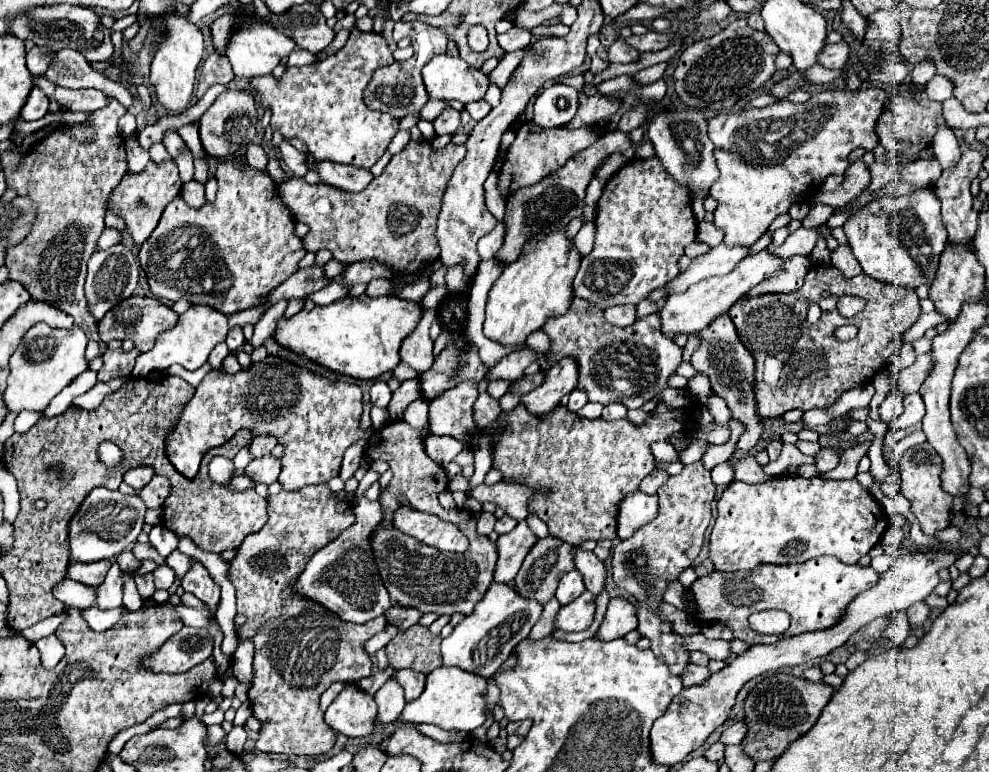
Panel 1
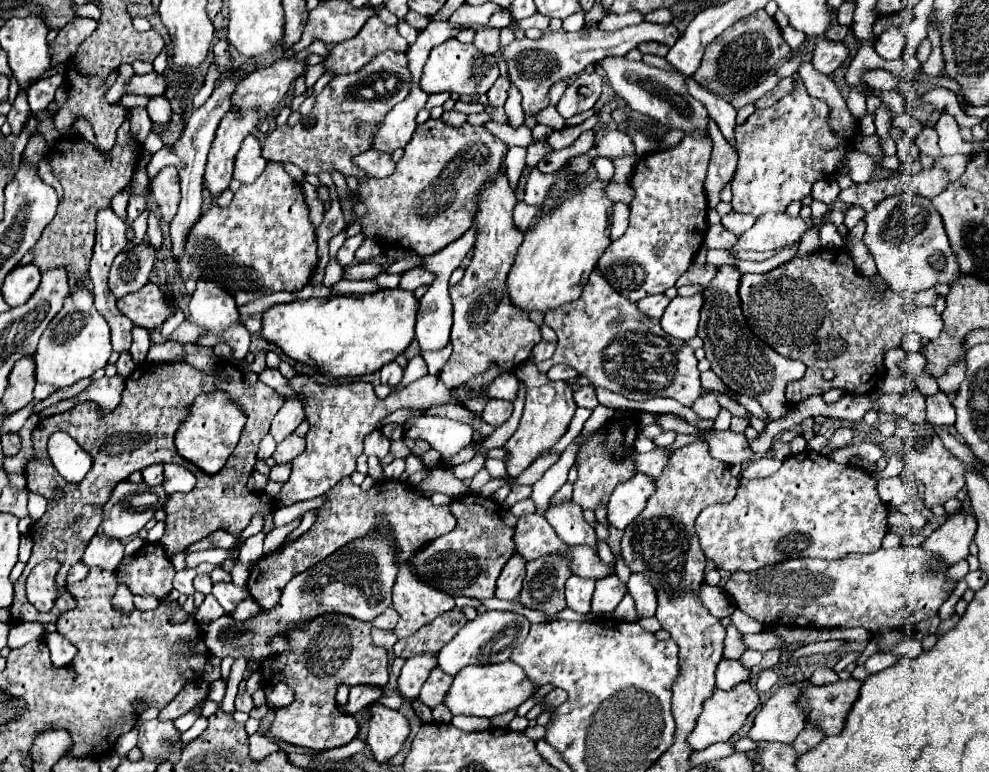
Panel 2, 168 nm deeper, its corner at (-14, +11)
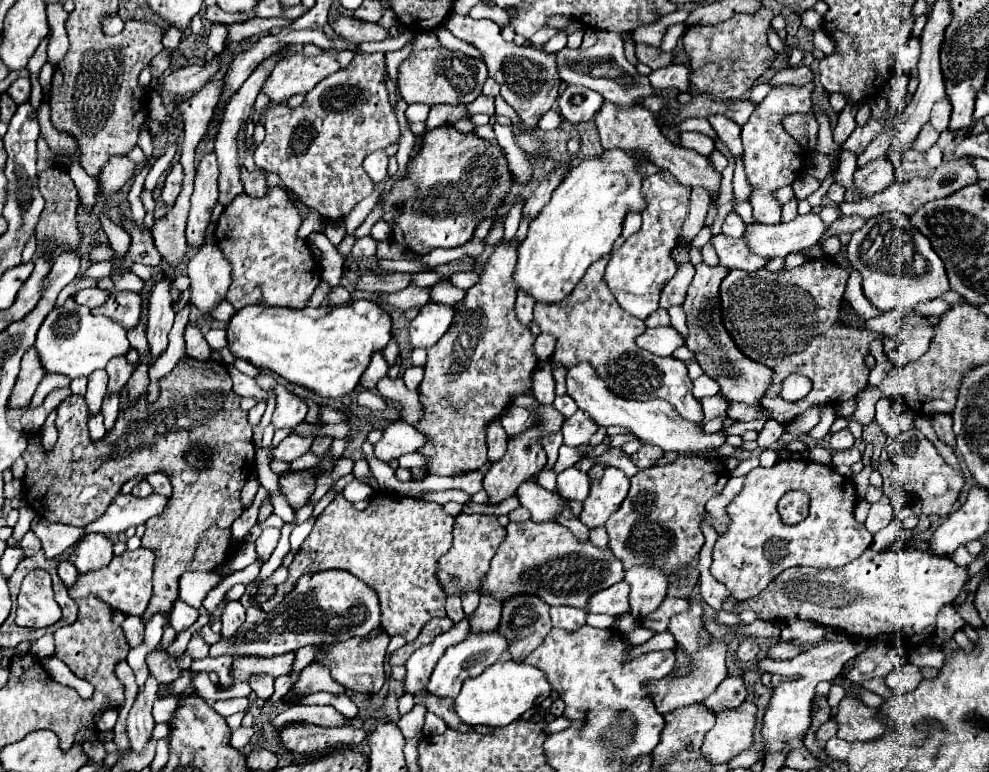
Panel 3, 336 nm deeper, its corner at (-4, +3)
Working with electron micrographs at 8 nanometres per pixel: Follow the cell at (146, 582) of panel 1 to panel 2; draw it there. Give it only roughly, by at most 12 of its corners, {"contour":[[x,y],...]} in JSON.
{"contour":[[148,543],[116,569],[134,595],[164,599],[174,567]]}

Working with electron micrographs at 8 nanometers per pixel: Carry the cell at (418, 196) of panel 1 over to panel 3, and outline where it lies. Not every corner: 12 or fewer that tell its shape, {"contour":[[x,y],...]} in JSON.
{"contour":[[440,125],[384,197],[418,255],[470,241],[512,175],[496,141]]}

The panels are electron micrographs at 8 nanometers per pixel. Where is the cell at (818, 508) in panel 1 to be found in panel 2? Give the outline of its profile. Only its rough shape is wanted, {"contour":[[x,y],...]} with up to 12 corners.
{"contour":[[806,449],[698,515],[716,569],[874,553],[874,475]]}

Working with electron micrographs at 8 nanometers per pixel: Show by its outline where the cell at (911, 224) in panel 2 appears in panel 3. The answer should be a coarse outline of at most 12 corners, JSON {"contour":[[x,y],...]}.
{"contour":[[902,213],[848,243],[868,301],[912,309],[948,291],[942,259]]}

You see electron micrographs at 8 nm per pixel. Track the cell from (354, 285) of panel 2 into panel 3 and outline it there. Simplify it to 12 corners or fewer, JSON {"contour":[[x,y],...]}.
{"contour":[[406,287],[396,293],[378,293],[384,305],[394,309],[422,307],[430,293],[422,287]]}

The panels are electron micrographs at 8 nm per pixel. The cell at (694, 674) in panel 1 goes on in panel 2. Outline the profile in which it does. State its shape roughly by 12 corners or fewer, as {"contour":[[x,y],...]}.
{"contour":[[722,659],[716,685],[724,691],[750,679],[740,661]]}

